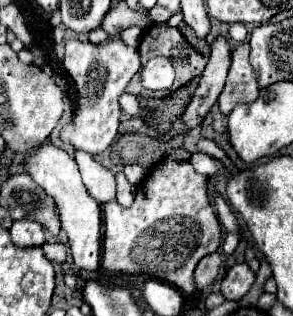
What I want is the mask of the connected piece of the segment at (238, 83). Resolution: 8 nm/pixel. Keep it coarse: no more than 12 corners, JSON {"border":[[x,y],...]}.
{"border":[[249,43],[233,51],[227,83],[217,103],[229,115],[259,95],[249,63]]}

